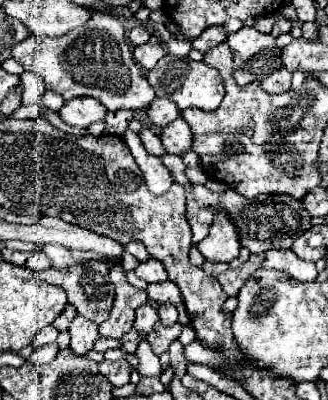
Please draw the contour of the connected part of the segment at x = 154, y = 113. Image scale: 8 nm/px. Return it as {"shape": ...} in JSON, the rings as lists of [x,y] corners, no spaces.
{"shape":[[[154,98],[154,104],[148,106],[148,118],[150,118],[156,126],[166,126],[166,124],[170,124],[178,114],[180,114],[180,110],[178,110],[176,104],[170,102],[168,98]]]}

